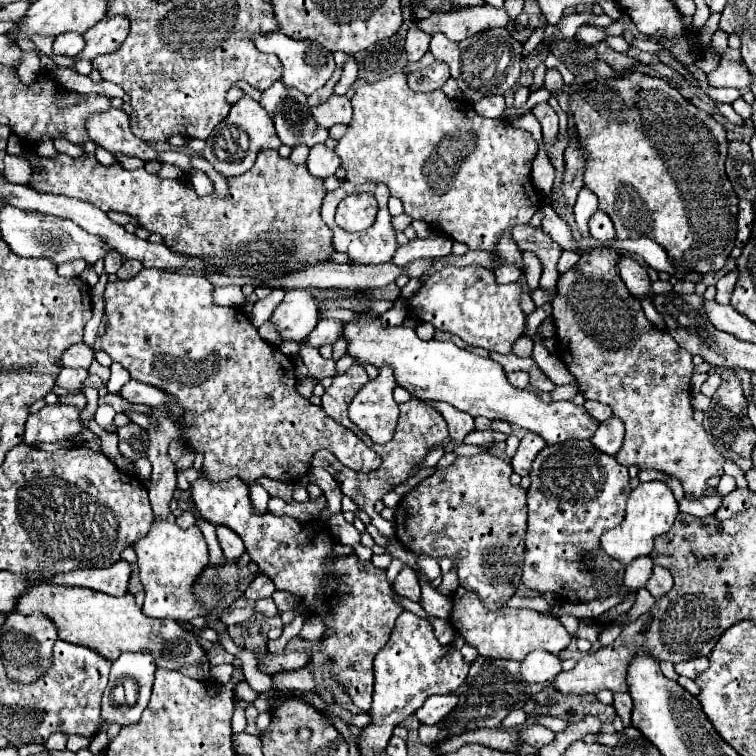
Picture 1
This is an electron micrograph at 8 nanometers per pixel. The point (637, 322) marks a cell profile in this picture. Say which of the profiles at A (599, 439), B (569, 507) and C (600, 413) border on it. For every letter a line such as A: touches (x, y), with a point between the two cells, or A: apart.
A: touches (624, 432)
B: touches (620, 463)
C: touches (602, 403)

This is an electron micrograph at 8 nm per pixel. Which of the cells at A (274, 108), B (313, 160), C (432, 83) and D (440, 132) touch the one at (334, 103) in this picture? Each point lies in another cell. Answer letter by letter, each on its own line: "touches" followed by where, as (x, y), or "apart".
A: touches (316, 121)
B: apart
C: apart
D: touches (352, 112)

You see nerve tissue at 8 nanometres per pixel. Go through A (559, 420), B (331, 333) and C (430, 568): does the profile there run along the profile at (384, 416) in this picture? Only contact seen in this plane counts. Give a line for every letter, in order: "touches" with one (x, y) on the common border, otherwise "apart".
A: touches (391, 371)
B: apart
C: apart

